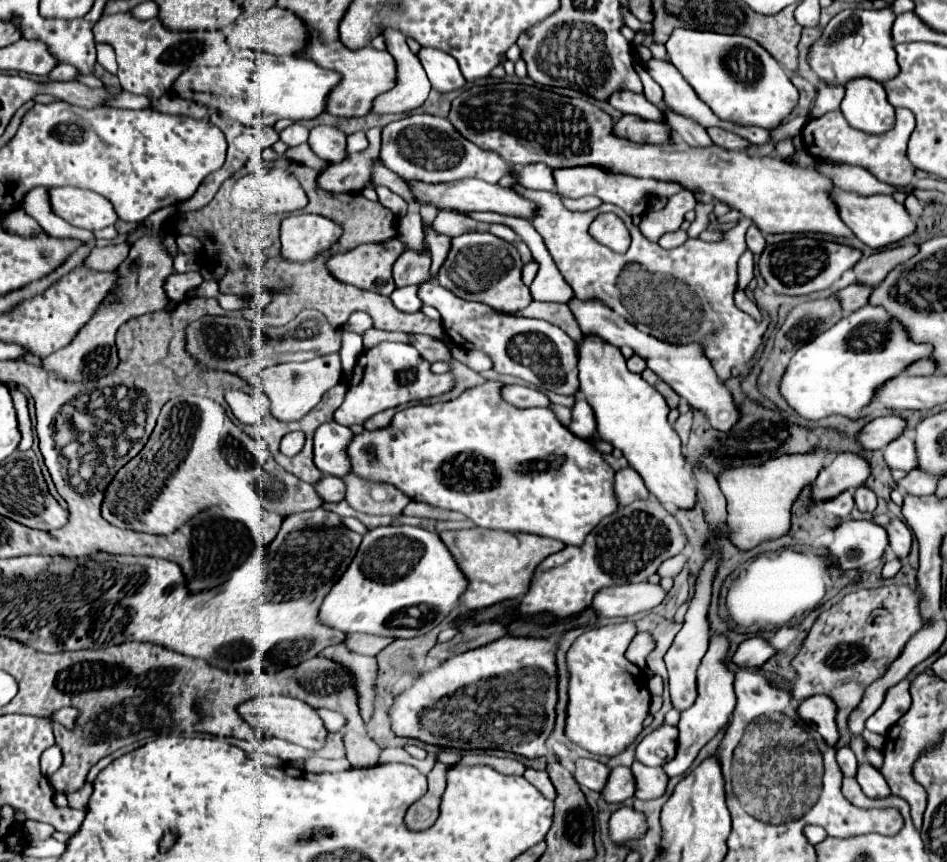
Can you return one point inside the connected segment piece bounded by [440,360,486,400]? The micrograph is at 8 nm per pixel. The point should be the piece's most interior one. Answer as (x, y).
(466, 378)

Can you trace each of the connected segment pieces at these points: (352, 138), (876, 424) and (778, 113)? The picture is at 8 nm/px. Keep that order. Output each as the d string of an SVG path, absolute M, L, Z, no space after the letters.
M356 132L356 134L350 134L348 136L348 142L346 142L346 150L348 154L354 154L354 152L362 152L368 148L368 140L364 136L364 132Z
M882 416L872 420L864 426L864 430L858 434L858 440L862 448L866 450L880 450L886 448L892 440L896 440L906 428L906 418L902 416Z
M680 28L672 32L666 42L668 60L680 70L686 82L694 88L698 98L710 106L710 110L722 118L742 126L760 126L760 128L776 128L798 104L798 90L788 80L784 68L754 40L738 34L716 34L716 32L700 32Z

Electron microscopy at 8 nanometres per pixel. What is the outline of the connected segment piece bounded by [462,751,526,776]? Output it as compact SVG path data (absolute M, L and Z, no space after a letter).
M467 751L463 755L462 762L464 764L488 764L488 766L492 766L498 772L506 775L522 776L526 770L526 767L515 757L501 758L485 752L475 754Z

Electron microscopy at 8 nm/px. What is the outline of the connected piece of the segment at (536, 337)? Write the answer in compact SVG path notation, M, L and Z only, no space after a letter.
M436 282L422 284L418 296L424 304L434 306L442 314L444 330L452 340L460 340L460 346L468 344L470 348L486 352L492 358L496 372L518 376L542 390L552 390L566 396L578 392L576 342L558 326L546 320L502 316L486 304L466 302L454 296Z

